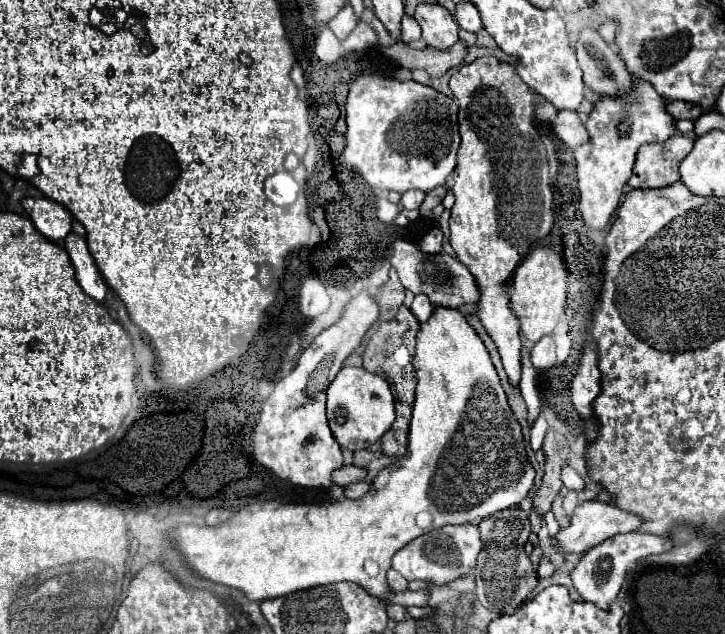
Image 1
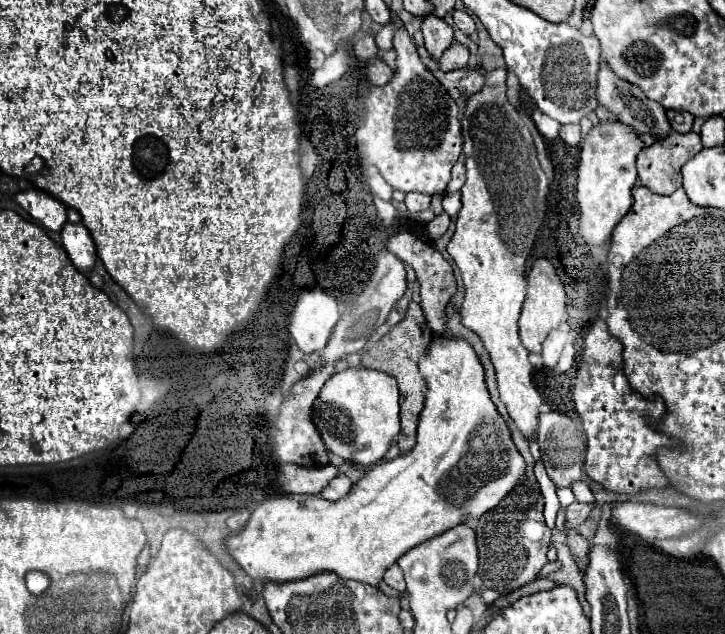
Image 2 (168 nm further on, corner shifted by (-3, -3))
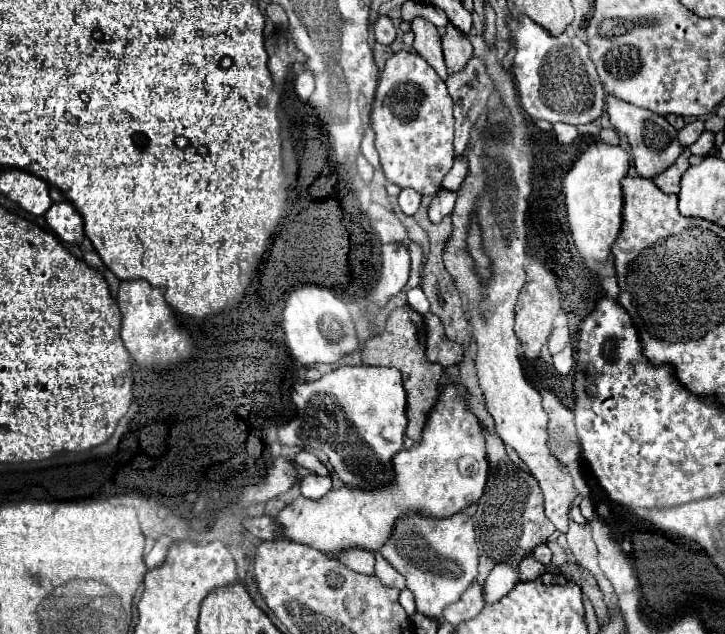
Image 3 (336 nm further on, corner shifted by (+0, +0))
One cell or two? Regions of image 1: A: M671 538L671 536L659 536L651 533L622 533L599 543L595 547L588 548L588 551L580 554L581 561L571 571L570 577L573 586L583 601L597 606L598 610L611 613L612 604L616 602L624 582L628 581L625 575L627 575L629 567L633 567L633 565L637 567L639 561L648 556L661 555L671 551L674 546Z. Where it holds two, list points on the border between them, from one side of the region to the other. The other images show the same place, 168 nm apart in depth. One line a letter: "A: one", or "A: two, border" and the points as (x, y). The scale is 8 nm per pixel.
A: one

